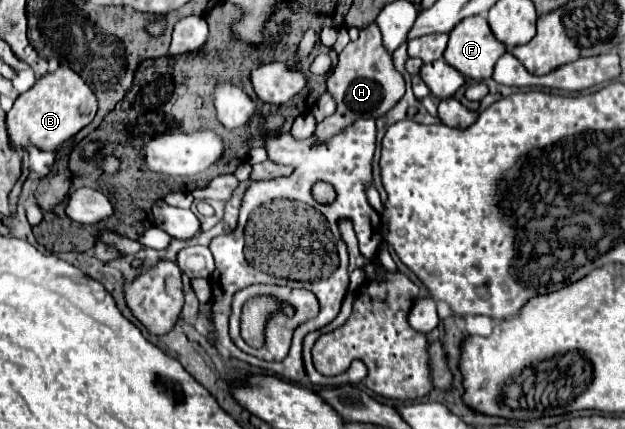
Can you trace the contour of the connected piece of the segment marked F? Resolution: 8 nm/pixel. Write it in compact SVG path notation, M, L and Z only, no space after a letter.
M470 16L470 18L464 18L462 22L458 22L458 26L454 26L454 30L450 32L444 60L466 78L486 80L492 76L494 64L504 52L506 52L506 46L494 38L494 34L488 26L488 20L484 16Z

